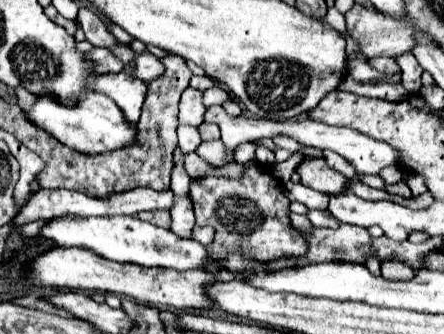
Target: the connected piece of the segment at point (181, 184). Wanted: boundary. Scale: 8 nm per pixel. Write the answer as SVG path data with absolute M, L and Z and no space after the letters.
M176 149L176 155L174 155L174 171L172 171L172 193L176 197L188 197L190 195L190 185L192 185L192 177L186 173L184 169L184 155L180 153L180 149Z

